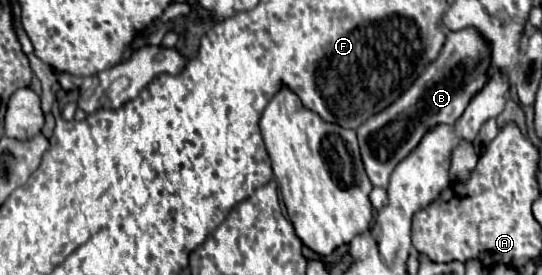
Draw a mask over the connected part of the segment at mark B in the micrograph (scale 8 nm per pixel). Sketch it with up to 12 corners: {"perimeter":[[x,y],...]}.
{"perimeter":[[447,30],[439,58],[357,130],[373,186],[429,128],[455,124],[489,48]]}

